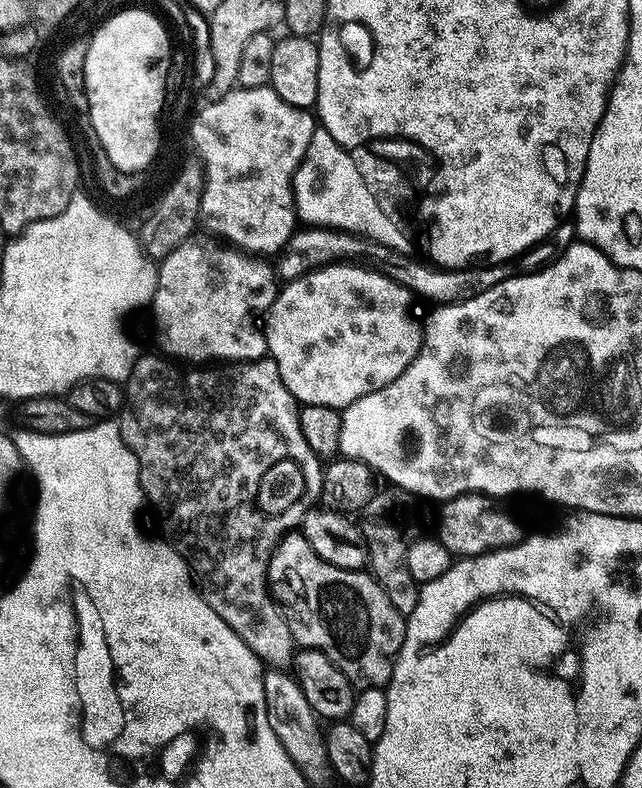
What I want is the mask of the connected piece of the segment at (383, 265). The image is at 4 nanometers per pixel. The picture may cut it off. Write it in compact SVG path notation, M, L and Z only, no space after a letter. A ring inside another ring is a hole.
M301 227L292 233L291 238L284 243L278 259L278 276L281 281L296 280L325 264L355 262L357 265L380 272L386 278L398 282L409 292L429 300L429 305L457 304L463 300L482 294L482 290L490 290L490 286L498 286L498 282L508 279L510 268L508 264L485 264L466 268L437 268L423 259L415 260L415 255L407 252L396 252L373 240L365 240L352 235L351 232L339 232L337 228Z

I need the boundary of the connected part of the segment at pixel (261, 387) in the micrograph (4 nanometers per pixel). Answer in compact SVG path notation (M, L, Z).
M137 355L132 372L126 381L126 407L118 420L126 446L138 458L140 485L144 487L147 503L149 505L152 503L160 511L160 516L164 519L164 528L168 531L167 539L175 547L183 550L182 555L188 561L193 577L198 581L200 593L204 596L205 602L218 614L218 618L222 618L222 622L226 622L226 626L234 630L234 634L238 634L238 638L242 638L242 642L246 642L246 646L250 646L253 654L269 669L291 669L298 645L292 637L292 631L280 605L276 603L270 591L270 565L273 563L276 545L280 543L281 538L299 529L304 523L305 514L311 508L317 507L321 499L324 491L321 457L316 456L314 450L310 450L306 438L302 438L298 402L292 397L290 390L286 390L282 374L278 374L278 366L272 359L220 362L215 366L192 366L189 367L192 368L189 372L180 372L179 363L173 362L167 355L160 355Z

